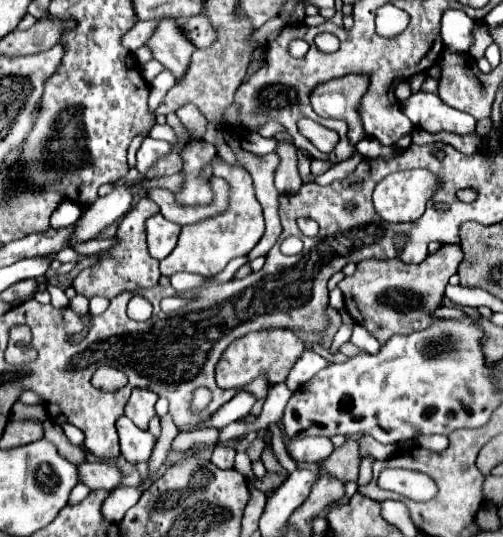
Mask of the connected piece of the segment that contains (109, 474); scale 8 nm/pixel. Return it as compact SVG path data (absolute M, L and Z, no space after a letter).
M81 462L77 466L77 470L79 470L79 480L93 490L97 490L97 488L113 490L121 482L121 472L115 466L109 466L105 462L93 462L93 464Z

